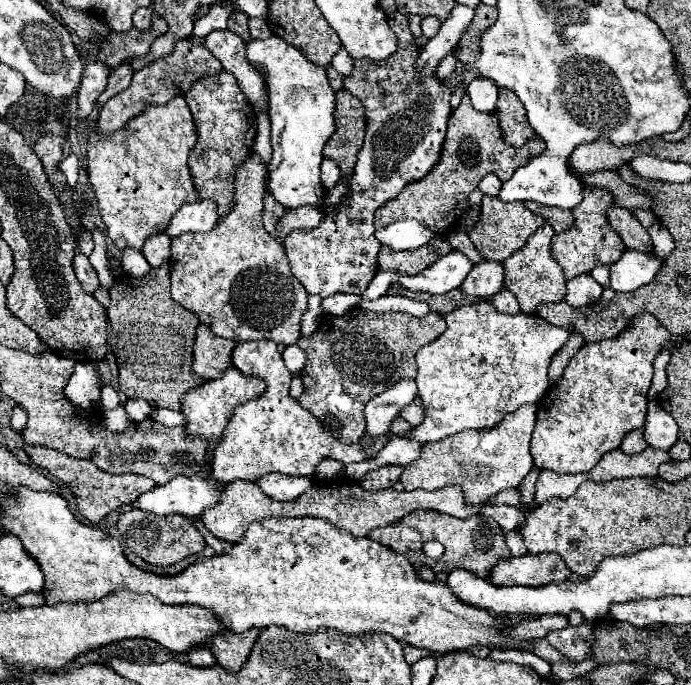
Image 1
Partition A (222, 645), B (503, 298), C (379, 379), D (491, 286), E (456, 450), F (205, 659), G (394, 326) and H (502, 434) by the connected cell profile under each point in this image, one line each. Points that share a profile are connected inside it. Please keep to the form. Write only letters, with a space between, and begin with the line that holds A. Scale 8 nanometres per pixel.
A
B
C G
D
E H
F

